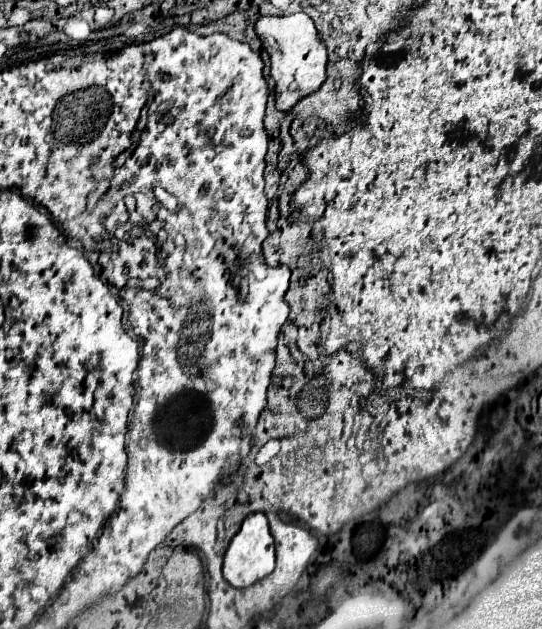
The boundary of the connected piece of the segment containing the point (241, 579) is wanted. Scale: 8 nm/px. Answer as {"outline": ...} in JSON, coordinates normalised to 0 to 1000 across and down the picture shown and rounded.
{"outline":[[[465,816],[446,828],[443,844],[428,854],[424,870],[413,882],[413,921],[432,933],[450,936],[502,911],[502,905],[506,905],[506,857],[498,851],[494,828],[487,816]]]}

